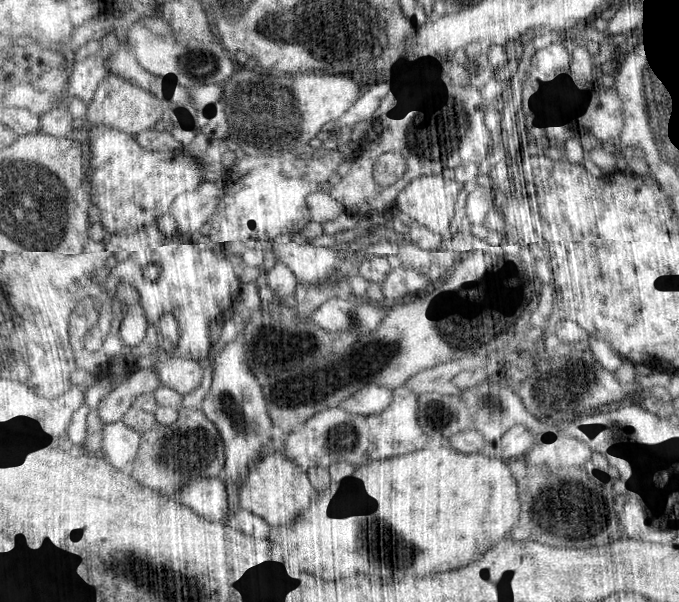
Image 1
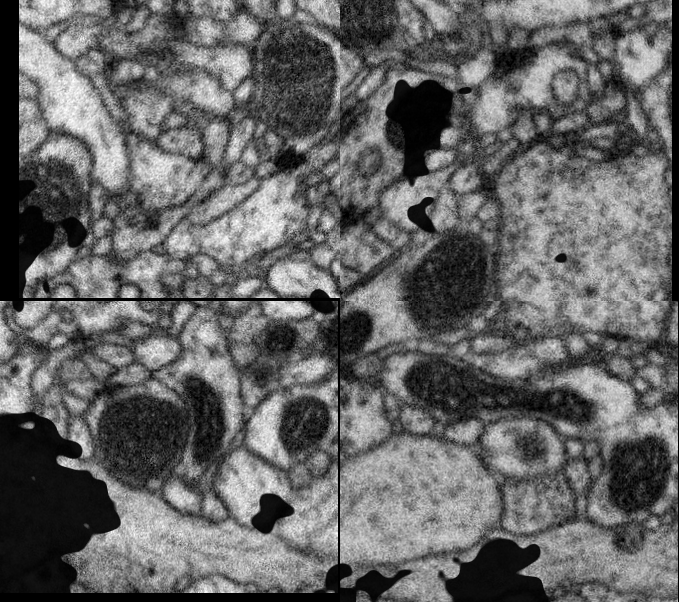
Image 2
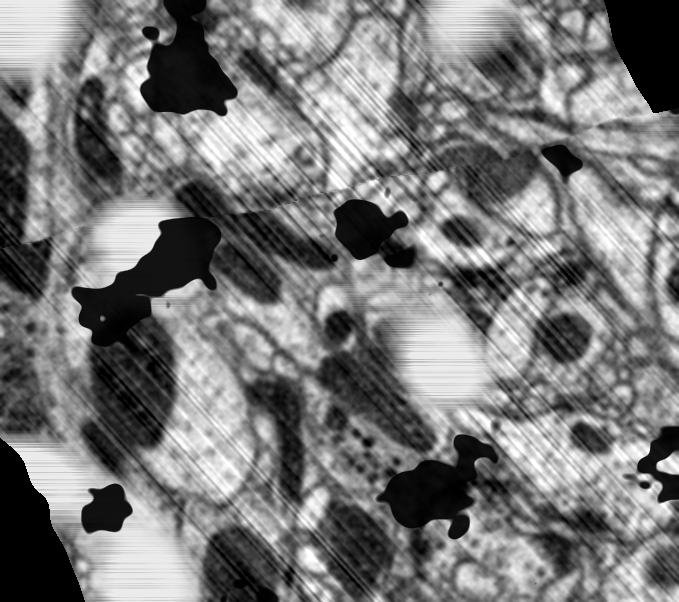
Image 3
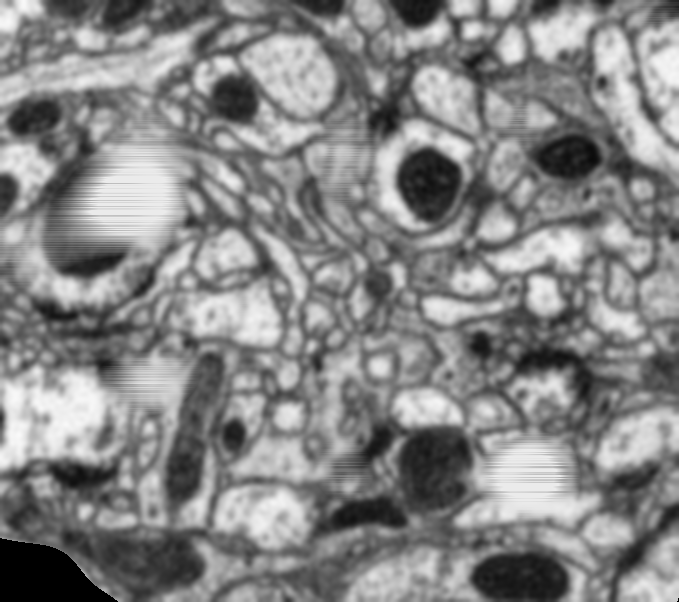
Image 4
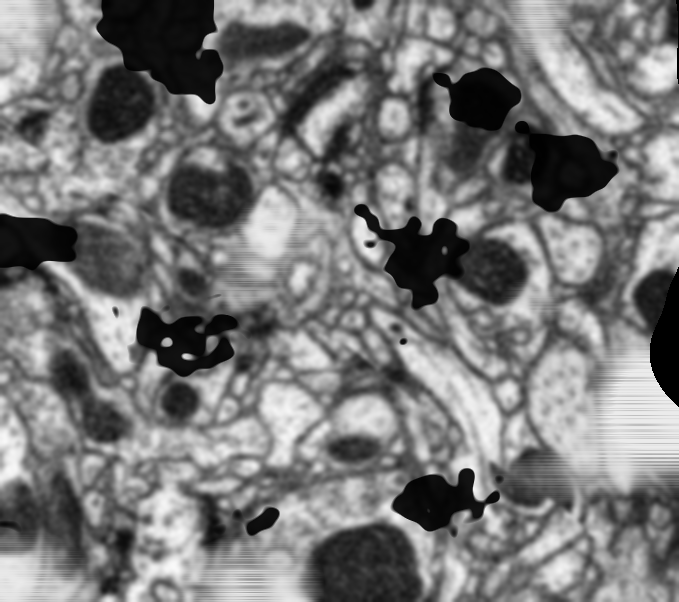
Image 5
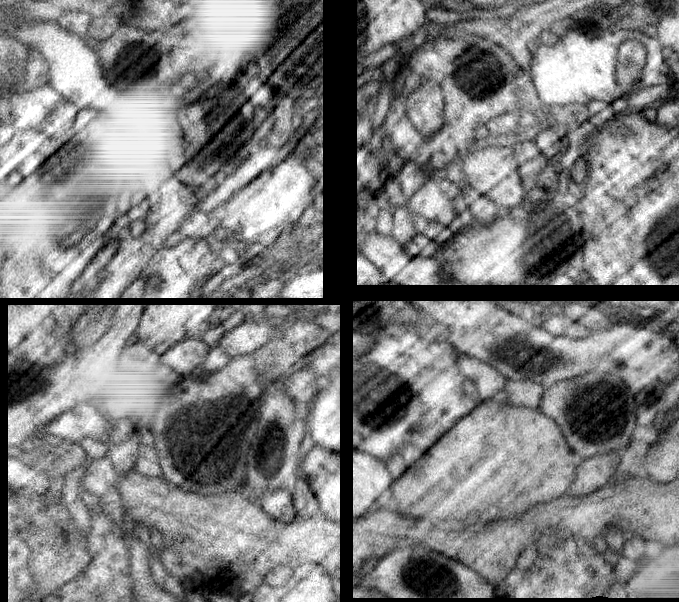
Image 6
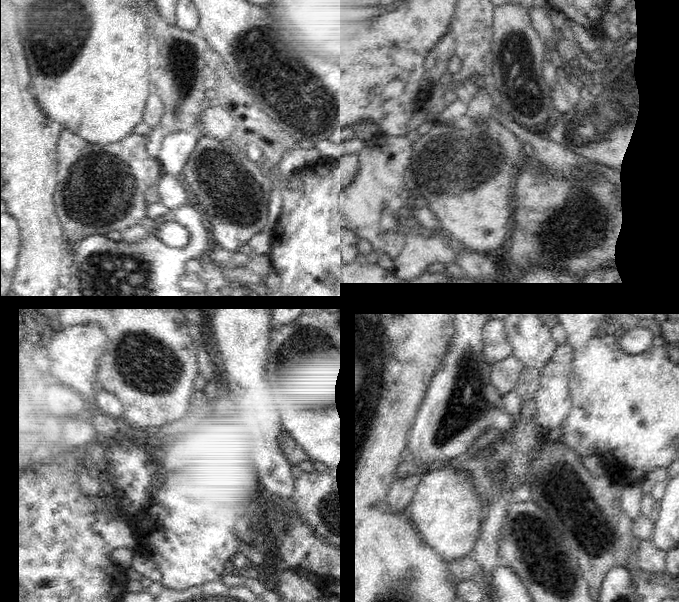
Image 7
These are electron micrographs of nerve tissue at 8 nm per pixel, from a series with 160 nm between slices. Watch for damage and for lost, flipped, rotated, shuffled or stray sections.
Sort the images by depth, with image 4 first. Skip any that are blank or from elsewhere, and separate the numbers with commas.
4, 5, 6, 2, 1, 7, 3

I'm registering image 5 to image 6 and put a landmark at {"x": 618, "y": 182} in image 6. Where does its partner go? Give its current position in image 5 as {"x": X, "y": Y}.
{"x": 296, "y": 517}

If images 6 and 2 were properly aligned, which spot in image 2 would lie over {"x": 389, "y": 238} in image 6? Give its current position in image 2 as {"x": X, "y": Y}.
{"x": 328, "y": 279}

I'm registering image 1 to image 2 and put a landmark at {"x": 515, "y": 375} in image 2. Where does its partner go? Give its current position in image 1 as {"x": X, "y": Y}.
{"x": 553, "y": 399}

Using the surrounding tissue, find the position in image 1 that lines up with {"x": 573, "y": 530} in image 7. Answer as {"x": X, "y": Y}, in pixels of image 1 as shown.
{"x": 285, "y": 354}

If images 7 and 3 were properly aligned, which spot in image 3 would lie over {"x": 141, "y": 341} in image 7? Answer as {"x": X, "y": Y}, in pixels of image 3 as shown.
{"x": 547, "y": 320}

